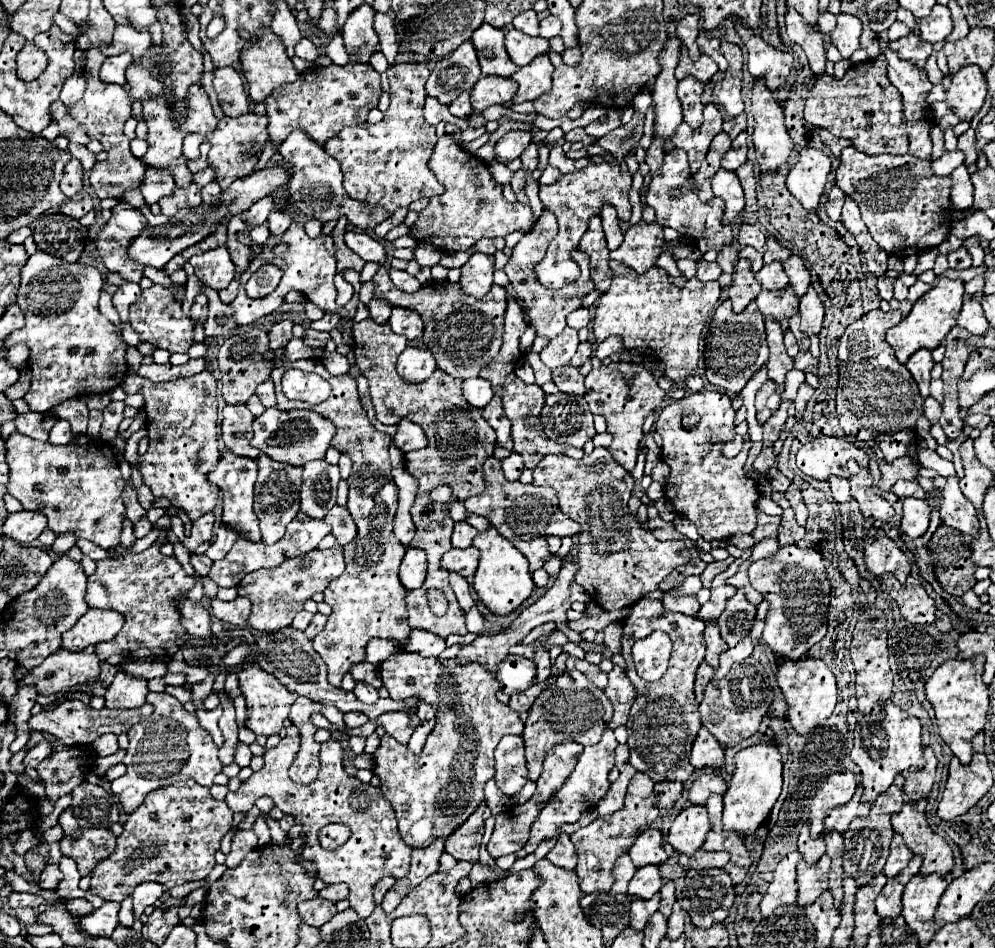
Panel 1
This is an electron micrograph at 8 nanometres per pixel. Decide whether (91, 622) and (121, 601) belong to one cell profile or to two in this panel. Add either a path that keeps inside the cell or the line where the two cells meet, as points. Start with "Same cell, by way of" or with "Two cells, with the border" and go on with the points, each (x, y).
Two cells, with the border (90, 607), (116, 610), (125, 619), (125, 625), (115, 638), (95, 645)

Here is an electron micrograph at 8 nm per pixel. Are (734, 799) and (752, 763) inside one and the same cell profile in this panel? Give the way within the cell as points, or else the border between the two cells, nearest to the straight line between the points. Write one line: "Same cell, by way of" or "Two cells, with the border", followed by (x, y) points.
Same cell, by way of (746, 781)

